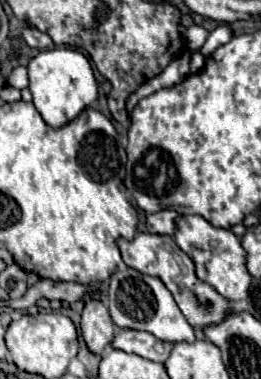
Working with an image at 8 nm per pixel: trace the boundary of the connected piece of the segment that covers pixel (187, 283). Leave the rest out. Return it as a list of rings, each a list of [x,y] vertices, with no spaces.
[[[138,232],[132,240],[124,240],[118,238],[116,240],[122,260],[126,266],[136,268],[142,274],[150,274],[150,276],[158,276],[166,288],[172,292],[180,312],[186,316],[186,320],[194,326],[194,328],[202,328],[206,324],[216,324],[220,320],[226,318],[226,314],[230,312],[230,302],[226,298],[222,298],[210,284],[202,282],[196,278],[194,272],[194,262],[190,260],[188,254],[184,254],[172,240],[172,236],[158,236],[158,234],[148,234],[148,232]]]

